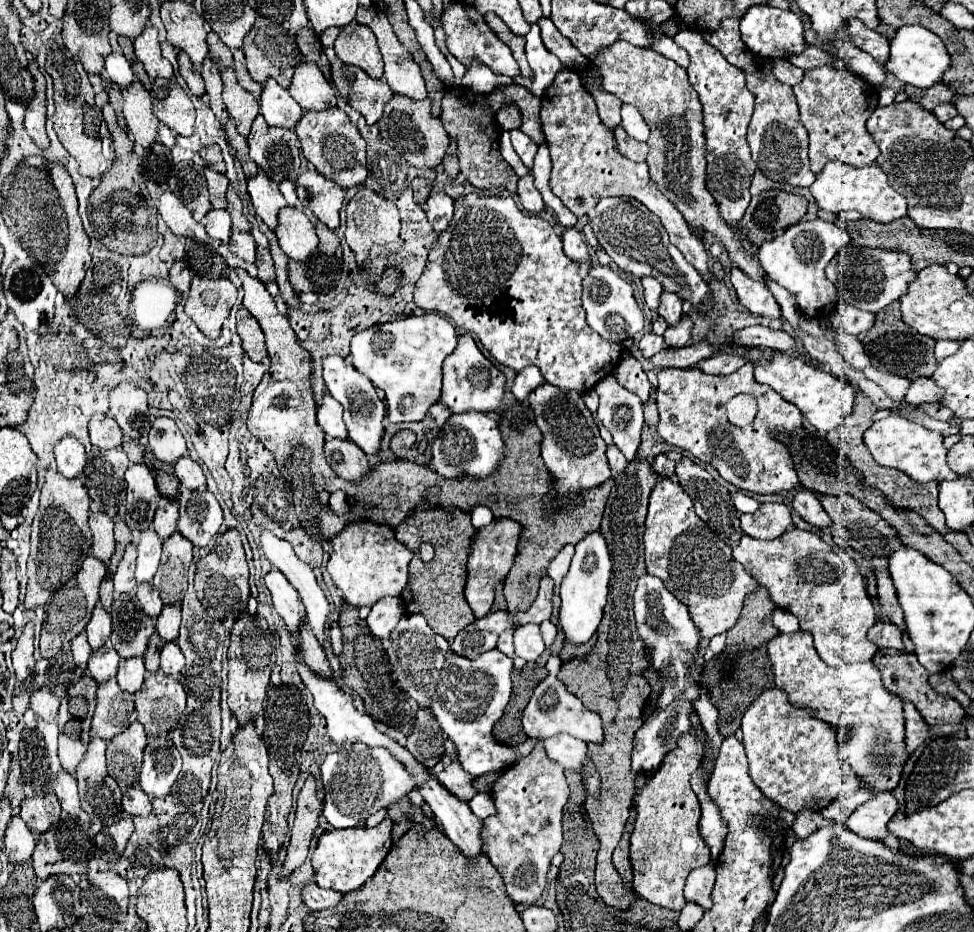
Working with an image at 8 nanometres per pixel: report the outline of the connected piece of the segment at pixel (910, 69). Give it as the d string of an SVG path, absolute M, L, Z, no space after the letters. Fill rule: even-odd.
M920 24L898 28L896 36L890 40L890 58L886 62L886 70L892 72L904 84L930 88L934 82L942 80L948 66L950 66L950 56L946 54L946 46L934 32L922 28Z

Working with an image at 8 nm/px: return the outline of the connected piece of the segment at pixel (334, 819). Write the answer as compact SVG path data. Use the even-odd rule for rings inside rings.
M356 742L350 748L344 748L340 752L328 754L324 758L324 762L320 764L320 774L322 774L322 786L324 786L324 808L322 808L322 814L328 820L328 824L332 824L334 828L358 826L370 814L376 814L380 808L386 808L392 802L400 800L402 796L406 796L416 786L414 778L408 774L404 764L400 760L396 760L390 754L390 750L380 748L380 746L370 748L370 746L362 744L362 742Z

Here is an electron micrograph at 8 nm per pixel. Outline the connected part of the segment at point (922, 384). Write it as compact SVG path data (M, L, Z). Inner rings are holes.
M918 378L910 384L906 392L906 402L910 404L924 404L924 402L938 402L942 396L942 390L934 386L932 378Z

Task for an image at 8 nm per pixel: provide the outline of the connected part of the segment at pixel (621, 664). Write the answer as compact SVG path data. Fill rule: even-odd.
M640 456L628 462L626 470L614 478L614 486L606 502L602 528L600 528L602 534L606 534L610 546L614 574L610 580L610 598L604 608L604 618L596 632L598 640L596 646L584 658L572 658L564 662L558 672L558 680L564 682L564 686L572 694L576 694L588 710L596 712L602 718L604 742L588 744L588 758L594 762L600 774L600 794L598 798L588 796L584 806L592 820L594 834L600 840L598 864L596 864L596 892L600 894L606 906L612 906L616 910L628 910L638 898L634 890L624 886L622 876L616 872L610 858L622 838L622 830L628 820L628 812L634 796L634 780L636 780L636 774L630 768L632 742L636 730L642 726L642 706L652 690L648 680L640 674L640 670L648 668L648 662L644 658L644 642L636 634L632 592L636 580L642 574L646 574L642 536L644 536L648 496L656 486L658 478L660 476L652 470L650 462L642 460Z

